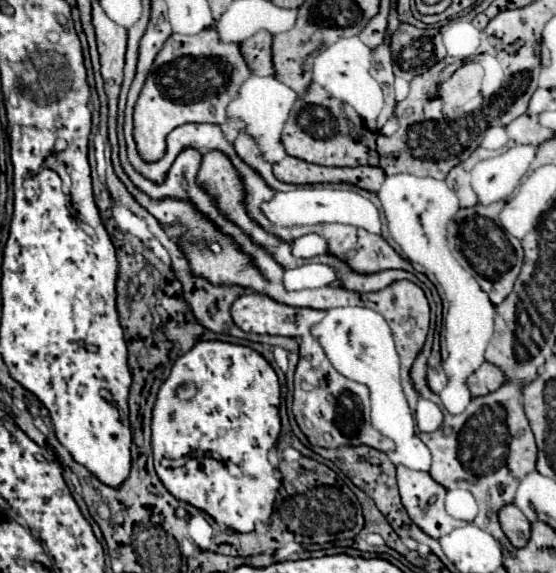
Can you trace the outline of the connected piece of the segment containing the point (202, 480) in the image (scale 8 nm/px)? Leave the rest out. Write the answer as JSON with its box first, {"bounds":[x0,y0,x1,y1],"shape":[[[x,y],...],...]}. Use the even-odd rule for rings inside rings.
{"bounds":[152,340,282,531],"shape":[[[219,340],[199,341],[174,363],[152,409],[154,467],[160,481],[176,499],[206,511],[218,523],[234,531],[254,531],[256,521],[270,523],[274,495],[282,485],[276,477],[276,467],[268,461],[268,451],[274,449],[280,435],[278,407],[280,383],[274,369],[260,353]],[[186,383],[194,385],[194,397],[186,391]]]}

